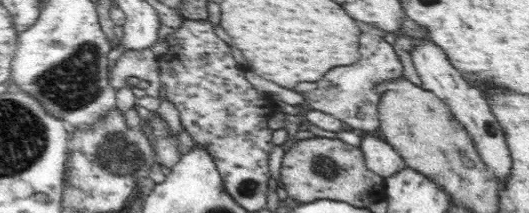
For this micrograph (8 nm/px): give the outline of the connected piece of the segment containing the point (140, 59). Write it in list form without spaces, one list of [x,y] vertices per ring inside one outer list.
[[[151,48],[142,50],[123,50],[110,73],[110,87],[127,85],[129,77],[138,77],[151,84],[161,85],[159,79],[158,56]]]

